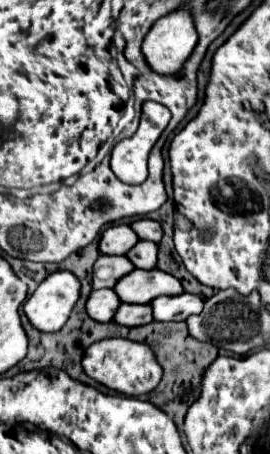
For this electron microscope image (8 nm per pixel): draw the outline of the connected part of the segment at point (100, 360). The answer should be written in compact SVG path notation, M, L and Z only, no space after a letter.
M107 338L107 340L91 344L83 354L81 366L89 378L125 396L149 394L163 376L163 370L157 364L151 348L147 344L139 344L127 338Z

